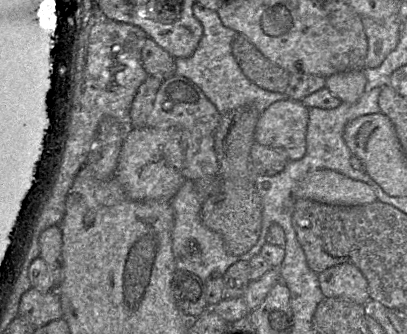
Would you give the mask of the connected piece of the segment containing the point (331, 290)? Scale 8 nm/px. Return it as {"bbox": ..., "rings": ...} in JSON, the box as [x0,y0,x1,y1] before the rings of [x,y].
{"bbox":[318,263,370,305],"rings":[[[341,263],[318,274],[319,287],[325,298],[342,298],[366,305],[370,298],[368,282],[358,267]]]}

